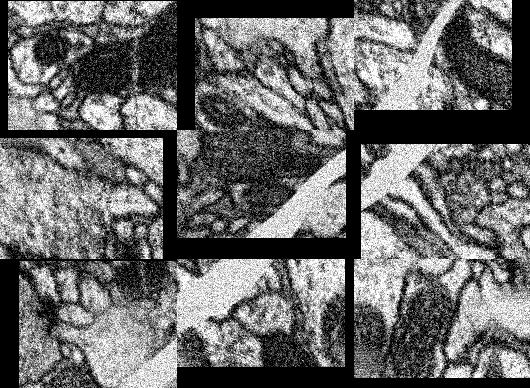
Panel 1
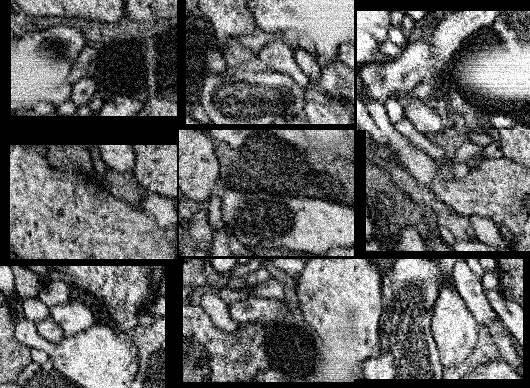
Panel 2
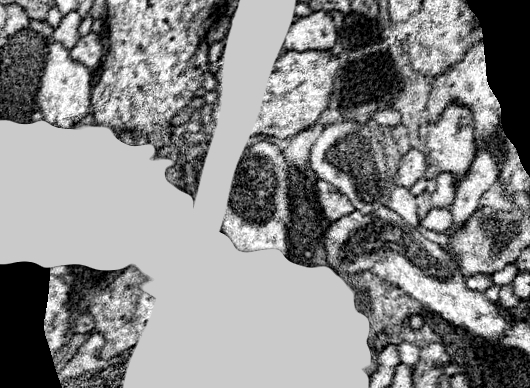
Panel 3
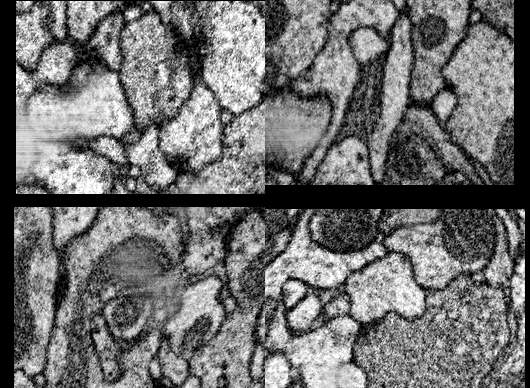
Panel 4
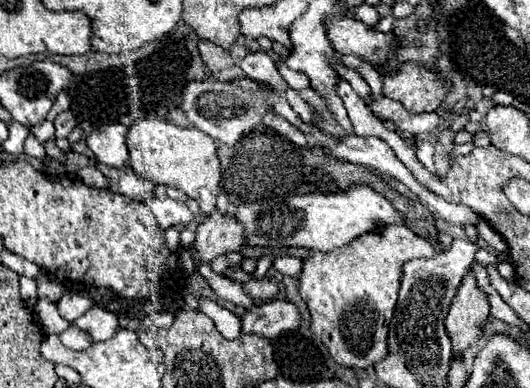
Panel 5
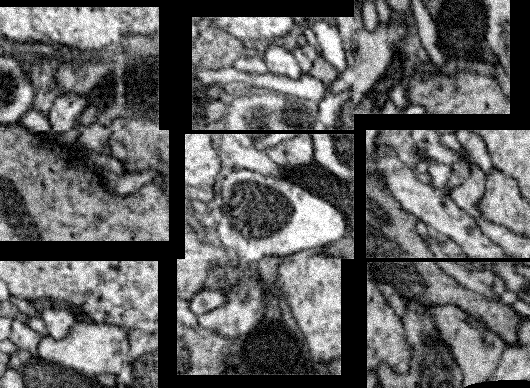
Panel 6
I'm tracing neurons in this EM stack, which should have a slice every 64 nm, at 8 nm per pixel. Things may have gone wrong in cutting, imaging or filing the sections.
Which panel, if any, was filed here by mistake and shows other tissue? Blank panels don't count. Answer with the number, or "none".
4

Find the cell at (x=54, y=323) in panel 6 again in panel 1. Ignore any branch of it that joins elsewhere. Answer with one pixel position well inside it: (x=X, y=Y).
(x=92, y=295)

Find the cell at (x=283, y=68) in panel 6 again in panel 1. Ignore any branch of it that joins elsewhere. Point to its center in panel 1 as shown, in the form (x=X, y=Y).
(x=272, y=74)

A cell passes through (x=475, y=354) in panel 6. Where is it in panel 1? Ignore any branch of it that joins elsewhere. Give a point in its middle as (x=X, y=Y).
(x=472, y=322)

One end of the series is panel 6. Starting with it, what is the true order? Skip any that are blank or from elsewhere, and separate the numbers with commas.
6, 3, 2, 5, 1

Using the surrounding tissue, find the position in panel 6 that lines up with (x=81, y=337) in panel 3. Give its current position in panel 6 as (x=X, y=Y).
(x=378, y=387)

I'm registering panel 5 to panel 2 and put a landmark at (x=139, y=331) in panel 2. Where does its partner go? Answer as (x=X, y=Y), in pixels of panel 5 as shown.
(x=165, y=331)

